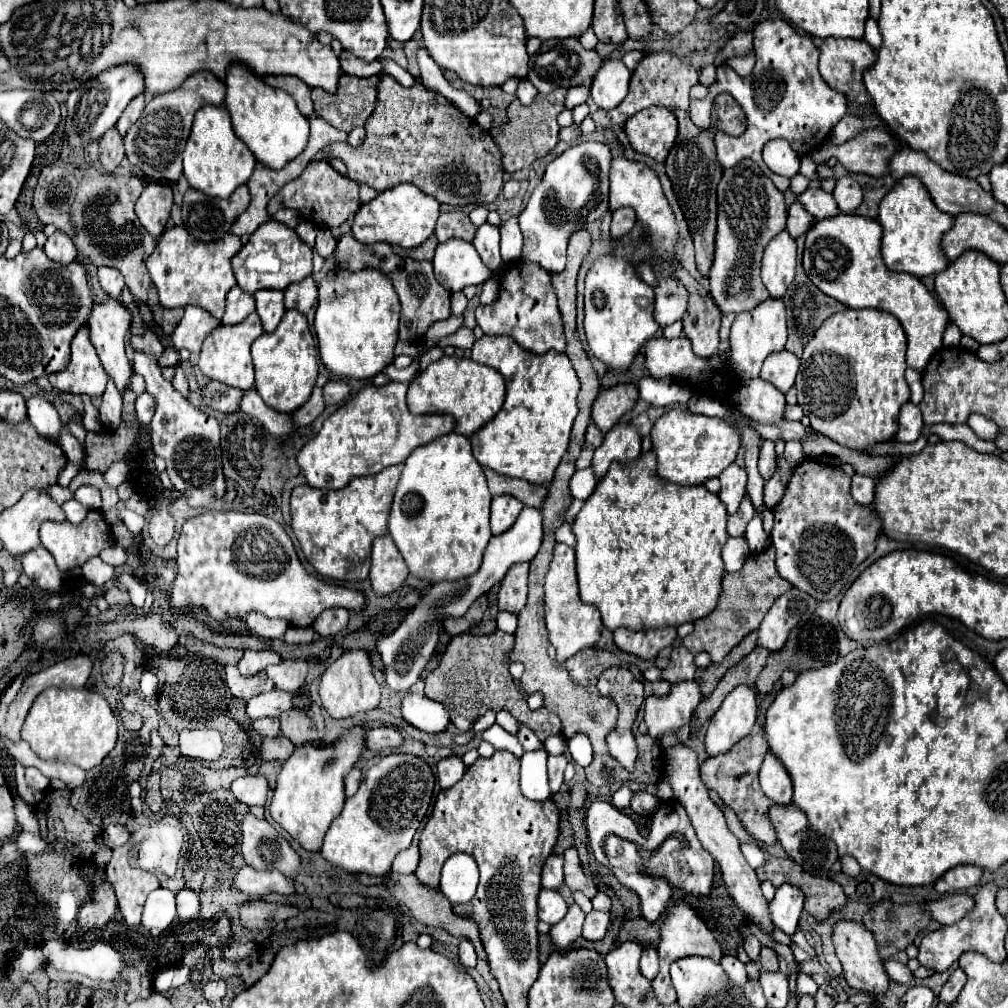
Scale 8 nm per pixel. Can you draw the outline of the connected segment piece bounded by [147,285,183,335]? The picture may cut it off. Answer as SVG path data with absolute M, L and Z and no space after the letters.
M151 285L151 291L149 291L147 305L149 305L151 313L153 313L155 323L157 323L167 335L171 335L173 329L177 327L177 323L179 323L181 317L183 317L183 309L181 309L181 307L179 307L179 309L165 309L165 307L161 307L161 305L159 305L159 299L157 299L157 289L155 289L153 285Z

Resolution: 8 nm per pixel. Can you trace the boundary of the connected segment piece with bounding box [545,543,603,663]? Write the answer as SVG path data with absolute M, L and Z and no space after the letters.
M565 543L555 545L553 561L545 577L545 625L547 625L551 645L557 649L559 663L567 661L581 649L595 647L595 643L599 641L601 629L603 629L599 611L595 607L583 605L579 599L577 573L575 573L575 551L567 547Z

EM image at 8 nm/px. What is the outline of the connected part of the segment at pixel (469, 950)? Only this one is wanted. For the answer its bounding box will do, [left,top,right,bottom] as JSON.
[459,941,477,969]

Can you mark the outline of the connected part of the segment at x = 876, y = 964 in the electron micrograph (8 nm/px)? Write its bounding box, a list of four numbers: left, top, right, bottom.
[833,921,893,995]

